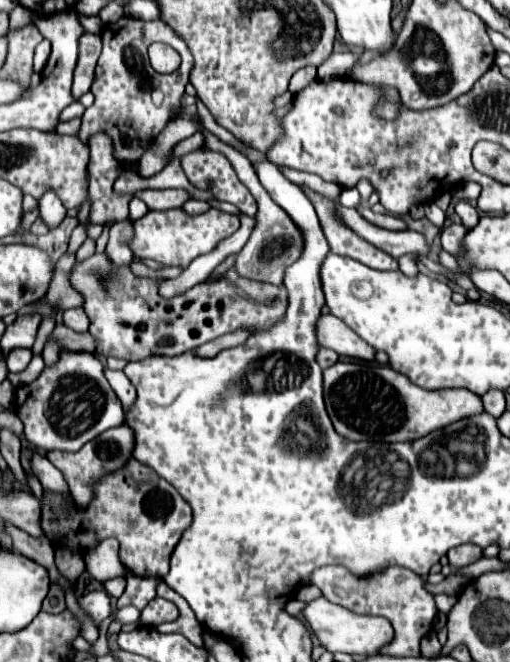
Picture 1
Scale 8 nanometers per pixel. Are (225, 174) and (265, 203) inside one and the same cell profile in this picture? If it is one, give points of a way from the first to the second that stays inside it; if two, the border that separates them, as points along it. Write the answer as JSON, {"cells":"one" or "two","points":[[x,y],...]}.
{"cells":"two","points":[[223,155],[229,159],[233,169],[236,171],[237,177],[243,182],[244,186],[247,186],[251,195],[255,198],[258,211],[254,217]]}

